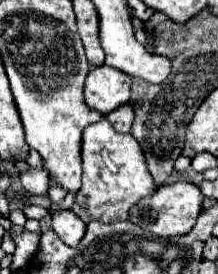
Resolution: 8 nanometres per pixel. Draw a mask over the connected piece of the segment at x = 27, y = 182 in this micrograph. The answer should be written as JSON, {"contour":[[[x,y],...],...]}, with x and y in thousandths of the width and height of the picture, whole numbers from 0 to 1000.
{"contour":[[[138,613],[128,628],[92,628],[101,679],[138,708],[211,708],[220,701],[220,635],[193,613]]]}

